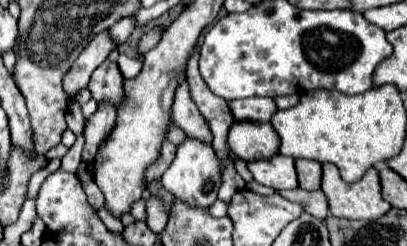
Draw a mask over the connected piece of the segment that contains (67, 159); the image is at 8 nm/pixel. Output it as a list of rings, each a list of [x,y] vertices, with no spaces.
[[[79,134],[75,144],[69,148],[69,152],[61,158],[61,170],[67,170],[67,172],[75,172],[81,164],[81,152],[83,152],[83,146],[85,146],[85,136]]]

